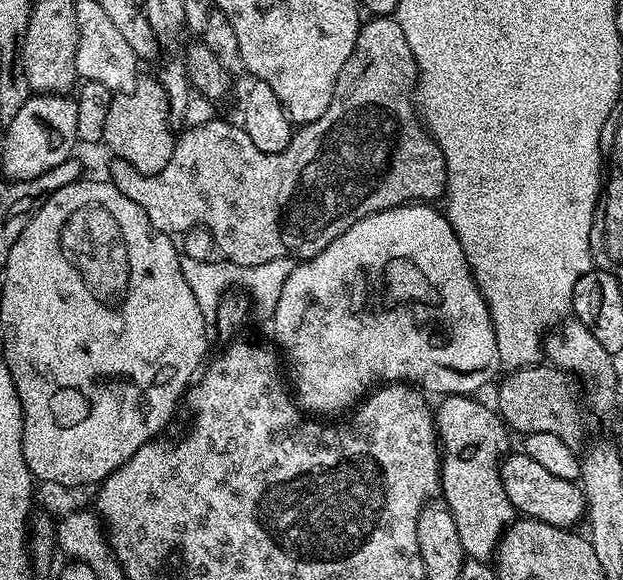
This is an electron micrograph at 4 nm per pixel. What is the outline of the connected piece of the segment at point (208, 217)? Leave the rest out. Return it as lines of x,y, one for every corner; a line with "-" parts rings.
371,17
368,20
368,23
366,20
360,26
355,51
349,57
349,61
345,61
345,69
341,69
341,77
337,77
337,85
333,93
333,101
329,101
329,109
325,109
325,113
321,113
321,117
317,121
302,124
292,134
289,145
281,153
261,153
261,149
257,149
257,145
253,145
253,141
249,141
249,133
245,133
242,126
235,124
234,127
233,124
226,123
223,119
211,119
208,123
201,124
200,127
189,128
184,135
180,134
176,138
173,157
169,161
169,165
165,165
165,169
161,169
161,173
146,175
133,169
133,165
129,165
124,159
112,158
110,160
110,182
114,183
118,191
125,193
125,197
129,197
129,201
141,205
145,217
149,217
152,232
179,237
189,229
204,227
213,237
218,254
226,262
235,263
239,267
265,265
265,261
277,261
278,259
292,261
311,259
317,253
321,253
321,249
325,249
330,243
337,241
337,237
341,237
341,233
345,233
345,229
357,225
357,221
361,221
373,213
384,211
390,207
410,205
416,201
435,201
431,199
437,198
438,195
440,198
447,189
447,166
445,157
434,139
430,135
420,135
424,126
417,114
417,104
413,98
419,70
415,64
413,53
409,49
409,41
405,41
405,33
401,33
401,25
393,17

